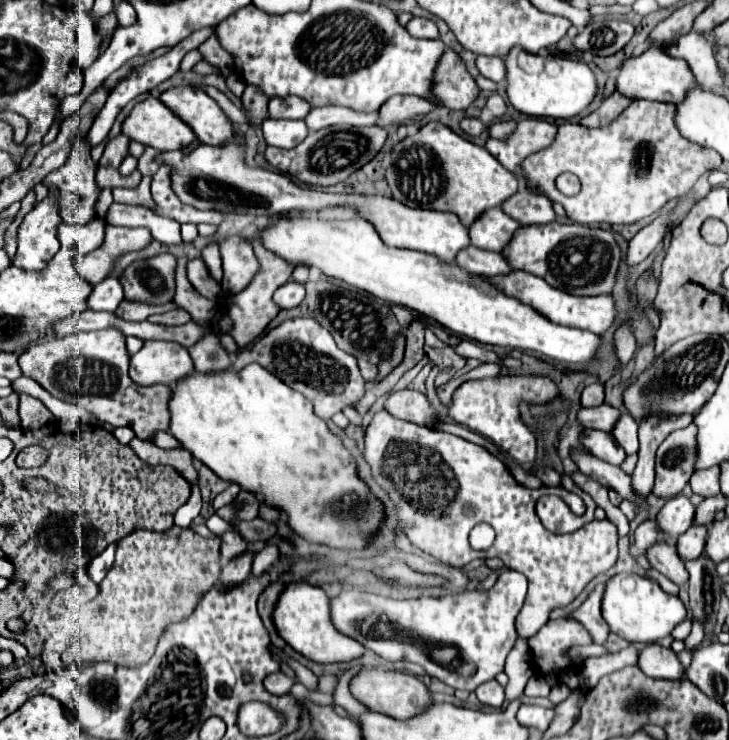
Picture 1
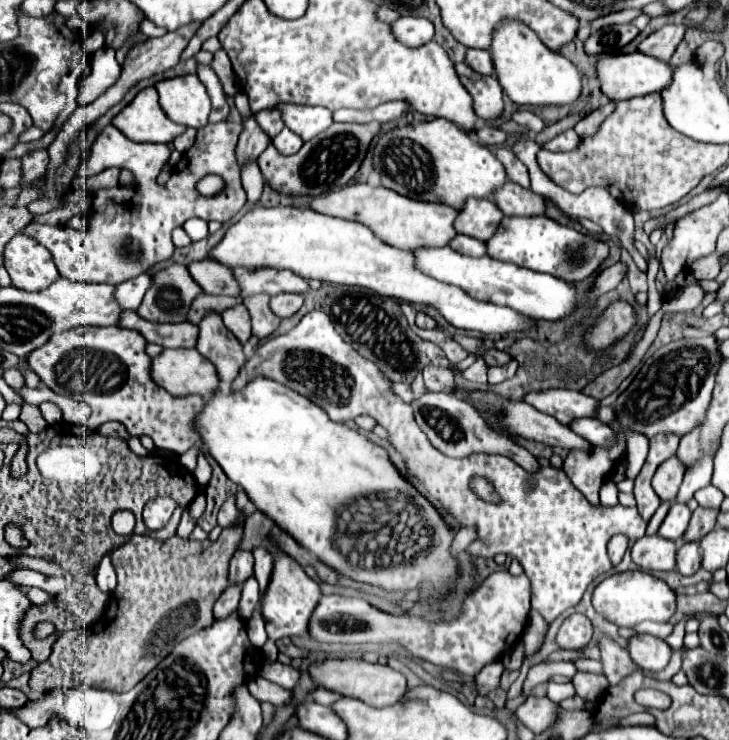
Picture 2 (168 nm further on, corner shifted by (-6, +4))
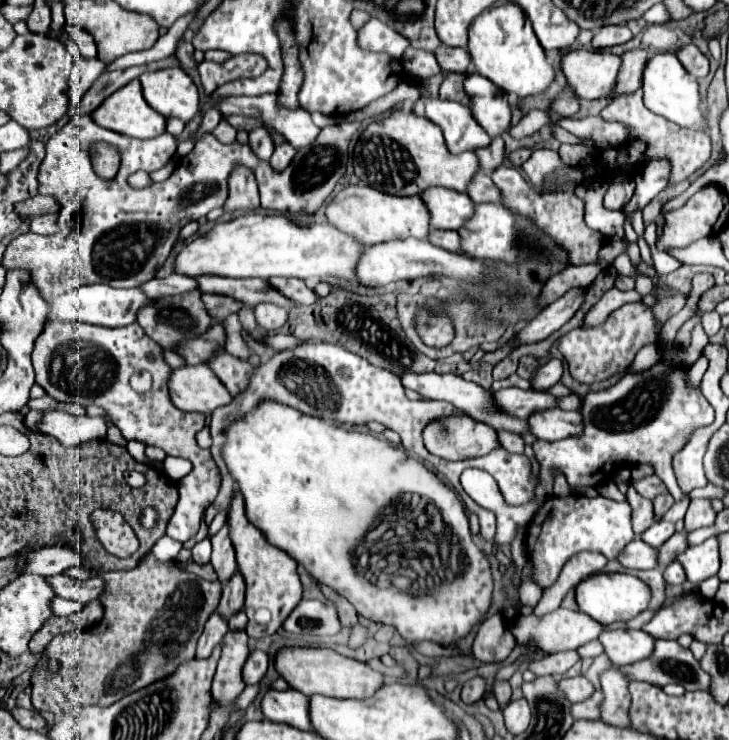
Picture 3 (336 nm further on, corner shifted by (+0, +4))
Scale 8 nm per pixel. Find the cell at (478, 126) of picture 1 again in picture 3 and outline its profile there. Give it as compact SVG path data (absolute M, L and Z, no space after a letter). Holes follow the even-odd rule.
M496 136L496 138L492 138L490 146L478 148L478 150L474 150L474 152L476 152L478 160L480 160L482 172L492 174L492 170L498 168L498 166L502 164L502 160L504 160L504 140L502 140L500 136Z

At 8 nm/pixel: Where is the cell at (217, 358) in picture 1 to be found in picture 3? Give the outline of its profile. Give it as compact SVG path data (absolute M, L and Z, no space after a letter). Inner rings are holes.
M218 350L206 364L214 370L214 374L220 378L220 382L228 388L230 394L244 390L246 380L252 374L252 364L248 360L234 358L226 350Z

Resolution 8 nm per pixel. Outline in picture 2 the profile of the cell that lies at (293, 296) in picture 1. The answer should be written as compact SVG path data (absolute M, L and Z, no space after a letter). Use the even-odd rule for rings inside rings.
M280 294L280 296L274 296L274 298L270 300L270 310L272 310L276 316L280 316L280 318L284 320L284 318L294 316L294 314L300 310L302 302L304 302L304 296Z

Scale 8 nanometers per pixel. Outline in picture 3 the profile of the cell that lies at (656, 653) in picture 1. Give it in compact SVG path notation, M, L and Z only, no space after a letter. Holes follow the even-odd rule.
M608 630L598 638L604 652L616 666L628 666L646 660L654 652L654 636L644 630Z

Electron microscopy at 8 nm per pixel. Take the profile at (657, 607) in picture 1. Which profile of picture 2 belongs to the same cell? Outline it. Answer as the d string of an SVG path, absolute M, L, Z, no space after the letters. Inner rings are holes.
M618 572L604 578L592 592L594 610L608 622L624 628L632 628L644 620L668 622L676 610L676 594L672 588L646 572Z

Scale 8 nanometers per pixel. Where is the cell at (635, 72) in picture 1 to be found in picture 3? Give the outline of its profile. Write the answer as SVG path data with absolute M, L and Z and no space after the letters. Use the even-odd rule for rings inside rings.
M574 50L564 54L562 70L580 98L610 98L616 88L622 58L610 52Z

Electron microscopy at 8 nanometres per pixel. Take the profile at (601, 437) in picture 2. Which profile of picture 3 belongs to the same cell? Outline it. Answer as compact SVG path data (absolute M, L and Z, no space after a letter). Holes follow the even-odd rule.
M560 408L534 412L534 416L530 416L528 422L534 436L540 440L562 440L568 436L578 436L584 428L580 412L566 412Z

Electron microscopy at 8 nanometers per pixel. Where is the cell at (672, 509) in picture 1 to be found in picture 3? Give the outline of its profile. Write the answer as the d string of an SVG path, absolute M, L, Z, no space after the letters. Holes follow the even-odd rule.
M654 522L640 538L650 546L660 548L674 532L676 532L676 524L674 522Z

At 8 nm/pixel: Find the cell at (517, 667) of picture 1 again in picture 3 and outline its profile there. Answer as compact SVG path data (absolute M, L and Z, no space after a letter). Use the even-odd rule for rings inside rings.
M526 564L524 574L522 574L522 586L520 586L520 602L524 606L536 606L540 600L542 592L538 590L538 586L530 580L530 564Z

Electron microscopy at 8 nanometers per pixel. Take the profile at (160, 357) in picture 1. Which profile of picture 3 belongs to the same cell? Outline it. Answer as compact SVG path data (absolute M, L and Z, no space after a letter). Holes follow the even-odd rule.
M180 366L170 370L168 376L170 400L184 412L212 412L218 406L230 402L230 392L218 380L218 376L206 366Z

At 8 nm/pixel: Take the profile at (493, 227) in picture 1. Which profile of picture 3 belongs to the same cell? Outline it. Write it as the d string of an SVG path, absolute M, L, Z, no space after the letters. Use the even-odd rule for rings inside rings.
M428 188L420 198L430 208L430 226L438 230L460 230L474 216L474 202L468 194L448 188Z

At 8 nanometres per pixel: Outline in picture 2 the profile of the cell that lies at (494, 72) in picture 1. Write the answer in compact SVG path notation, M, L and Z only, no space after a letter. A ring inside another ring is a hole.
M466 50L466 64L478 74L492 74L492 58L488 50Z

